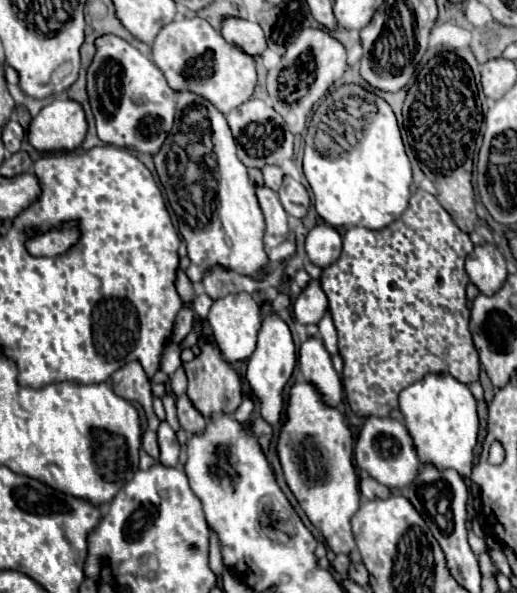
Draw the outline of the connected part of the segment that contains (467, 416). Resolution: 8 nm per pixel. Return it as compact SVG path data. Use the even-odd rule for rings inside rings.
M449 373L425 375L421 381L405 387L399 393L401 413L405 425L415 441L421 463L433 463L437 469L455 469L459 475L469 477L473 469L473 449L479 435L477 401L469 387Z

